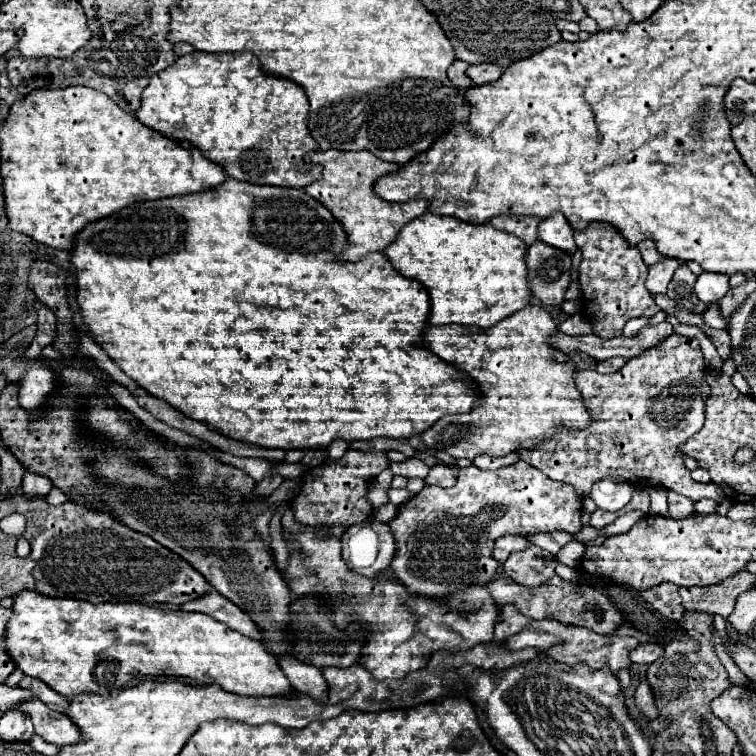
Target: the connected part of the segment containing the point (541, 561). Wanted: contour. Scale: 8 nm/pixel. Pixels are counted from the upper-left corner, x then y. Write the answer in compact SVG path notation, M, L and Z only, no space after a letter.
M533 546L523 552L513 552L503 564L503 570L517 584L537 588L539 584L547 584L555 576L555 564L557 560L553 556L547 556L541 548Z

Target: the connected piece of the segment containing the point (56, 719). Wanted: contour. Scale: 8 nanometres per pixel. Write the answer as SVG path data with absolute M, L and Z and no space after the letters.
M27 700L19 704L23 712L27 712L35 724L35 734L39 734L43 740L63 748L73 746L81 738L81 730L69 720L67 714L51 710L41 700Z

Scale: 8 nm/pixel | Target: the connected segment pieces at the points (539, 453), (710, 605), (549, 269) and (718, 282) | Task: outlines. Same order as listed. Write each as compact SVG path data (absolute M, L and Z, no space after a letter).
M673 334L657 346L645 350L637 358L629 358L627 364L613 374L599 374L595 370L581 370L575 374L575 384L583 394L587 410L595 416L595 424L583 432L559 432L551 440L539 444L539 448L519 450L521 460L539 468L551 480L565 482L575 488L575 492L585 498L591 492L591 486L605 476L621 476L627 482L639 484L639 488L663 486L691 500L711 498L715 502L725 500L725 494L719 486L703 486L691 478L691 470L685 466L685 454L681 446L703 428L705 422L705 402L711 394L711 386L705 378L705 360L701 348L689 348L689 338Z
M743 570L737 572L733 578L727 578L727 582L719 582L715 586L679 588L679 596L687 612L721 614L727 618L735 608L737 596L751 586L755 586L755 576Z
M537 240L527 250L527 268L533 296L545 306L561 306L571 282L571 256Z
M703 272L703 274L697 278L695 294L697 294L699 300L705 302L705 304L719 302L727 292L729 292L729 276L727 276L727 274Z

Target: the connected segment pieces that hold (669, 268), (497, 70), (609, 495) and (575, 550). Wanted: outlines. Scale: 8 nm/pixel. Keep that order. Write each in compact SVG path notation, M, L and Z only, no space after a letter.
M663 258L659 260L657 264L649 266L649 274L647 274L647 290L651 294L659 294L659 292L665 292L667 290L667 284L673 276L673 272L681 266L681 262L677 258Z
M473 64L467 70L467 76L471 76L473 82L479 84L479 86L497 80L501 74L503 74L503 68L497 66L497 64Z
M595 484L593 492L591 492L591 498L595 500L597 508L607 510L607 512L617 512L617 510L621 510L629 502L631 490L633 490L631 486L607 486L597 496L597 484Z
M569 542L565 544L559 552L557 552L557 560L561 564L567 564L567 566L577 566L579 560L583 558L583 552L585 552L585 544L583 542Z

